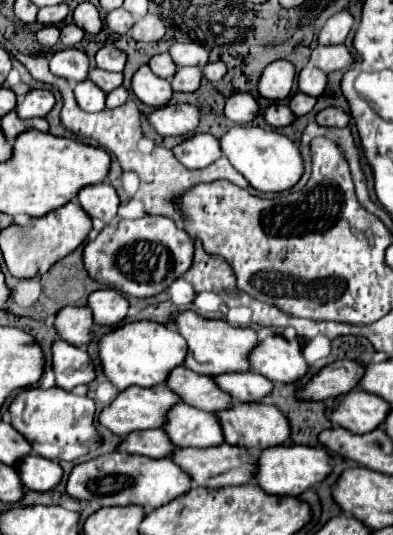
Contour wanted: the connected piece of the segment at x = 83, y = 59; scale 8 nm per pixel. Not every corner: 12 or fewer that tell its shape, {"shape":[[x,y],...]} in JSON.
{"shape":[[79,49],[51,57],[49,69],[71,83],[87,79],[89,59]]}

